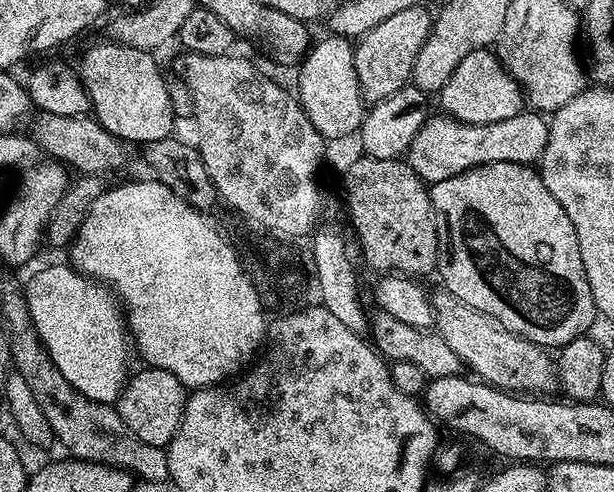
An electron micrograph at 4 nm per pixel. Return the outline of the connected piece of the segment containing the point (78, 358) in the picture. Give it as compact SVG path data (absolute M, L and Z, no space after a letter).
M65 262L42 269L29 284L26 284L26 295L30 318L38 330L44 348L50 354L53 366L86 398L115 405L124 395L125 387L130 380L130 371L128 372L130 328L116 293L107 284L84 275L71 263Z

